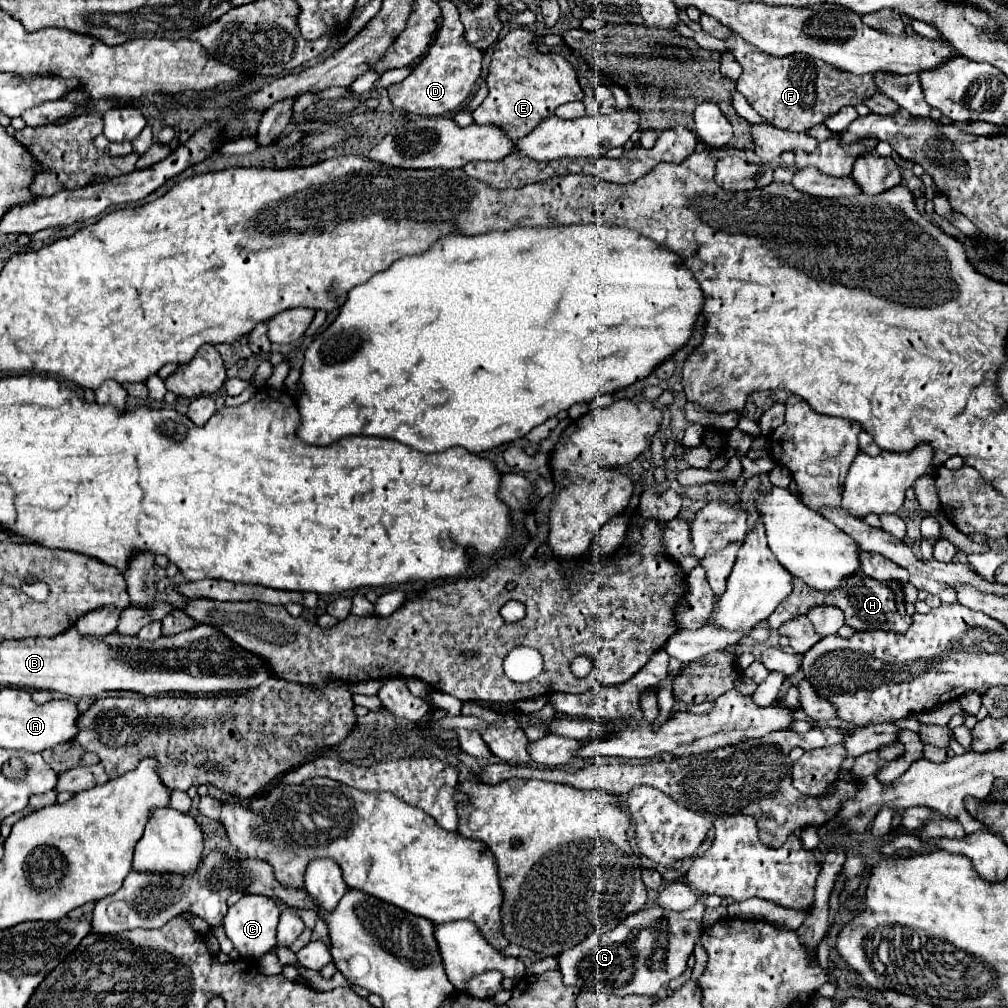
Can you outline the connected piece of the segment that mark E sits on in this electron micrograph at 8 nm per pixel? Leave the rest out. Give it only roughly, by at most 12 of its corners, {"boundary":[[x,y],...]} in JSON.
{"boundary":[[528,28],[496,44],[472,112],[512,140],[584,96],[572,64]]}

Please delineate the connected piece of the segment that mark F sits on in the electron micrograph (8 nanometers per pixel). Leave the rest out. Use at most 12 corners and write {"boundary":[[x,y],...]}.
{"boundary":[[732,34],[736,90],[776,128],[806,132],[876,88],[828,88],[828,66]]}

